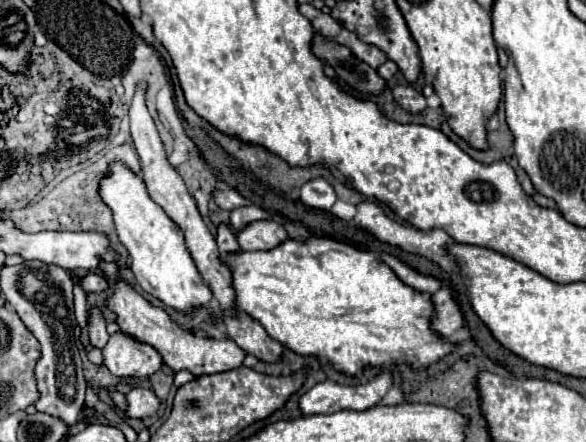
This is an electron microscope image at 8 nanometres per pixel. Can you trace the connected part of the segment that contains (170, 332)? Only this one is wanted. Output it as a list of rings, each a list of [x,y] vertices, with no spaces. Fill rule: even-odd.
[[[102,262],[98,270],[104,272],[104,278],[112,290],[110,298],[106,300],[106,308],[116,314],[116,324],[120,330],[128,336],[132,336],[138,342],[146,342],[158,350],[162,356],[164,364],[170,366],[174,372],[188,370],[194,376],[204,376],[204,374],[216,374],[216,372],[226,372],[232,368],[238,368],[246,356],[246,352],[232,340],[208,340],[208,338],[196,338],[186,330],[174,328],[168,314],[162,308],[152,306],[142,294],[138,294],[128,282],[122,280],[118,266],[114,262]]]

